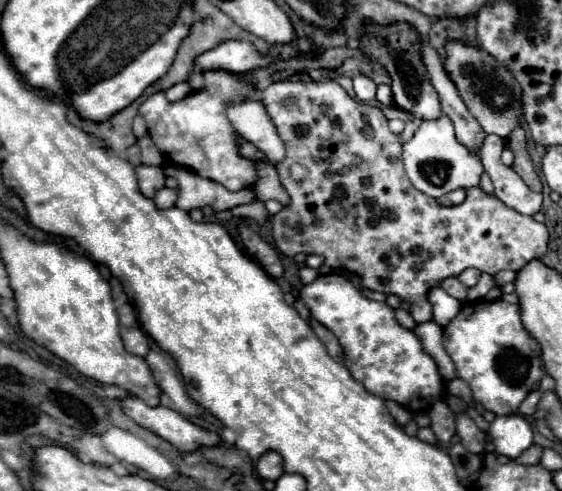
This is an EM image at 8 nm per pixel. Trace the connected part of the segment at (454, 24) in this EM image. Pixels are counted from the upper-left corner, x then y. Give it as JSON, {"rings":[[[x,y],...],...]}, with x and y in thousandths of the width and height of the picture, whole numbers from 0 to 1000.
{"rings":[[[790,37],[776,41],[769,49],[769,61],[762,65],[762,86],[769,98],[790,114],[790,81],[826,81],[833,90],[847,90],[847,37],[833,41],[811,41],[811,37]]]}

